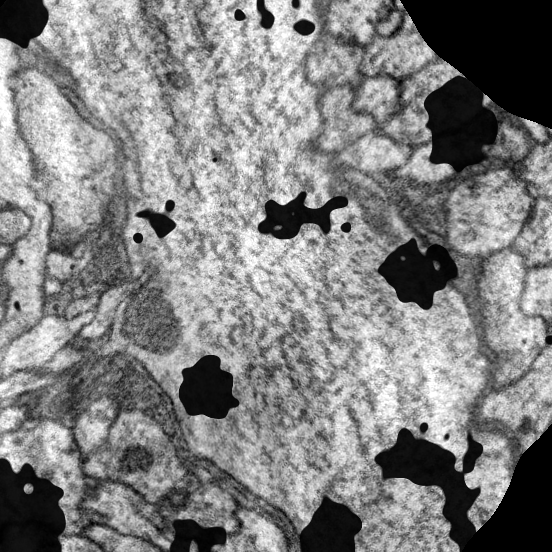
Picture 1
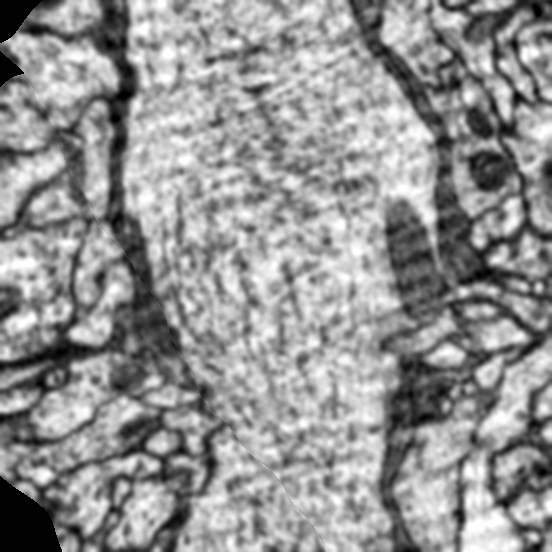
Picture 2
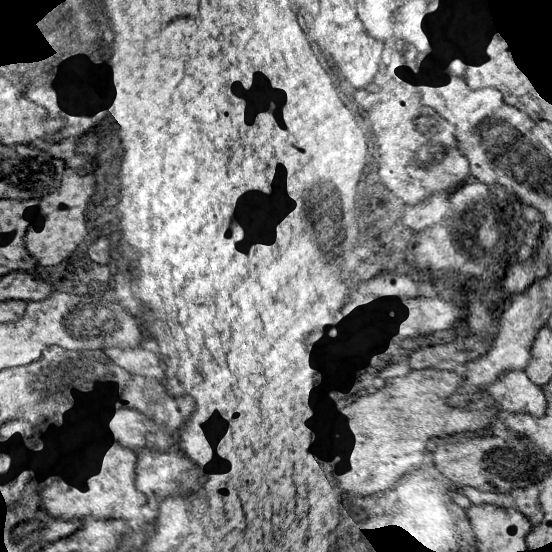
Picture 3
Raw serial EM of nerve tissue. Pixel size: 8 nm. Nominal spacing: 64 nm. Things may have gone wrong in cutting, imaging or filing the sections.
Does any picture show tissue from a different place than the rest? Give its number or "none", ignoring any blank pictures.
none

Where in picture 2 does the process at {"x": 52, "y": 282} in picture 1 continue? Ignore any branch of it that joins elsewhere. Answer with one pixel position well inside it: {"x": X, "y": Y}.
{"x": 487, "y": 374}

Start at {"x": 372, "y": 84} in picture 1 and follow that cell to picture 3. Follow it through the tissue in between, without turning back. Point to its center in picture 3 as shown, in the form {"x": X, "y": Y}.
{"x": 129, "y": 428}

